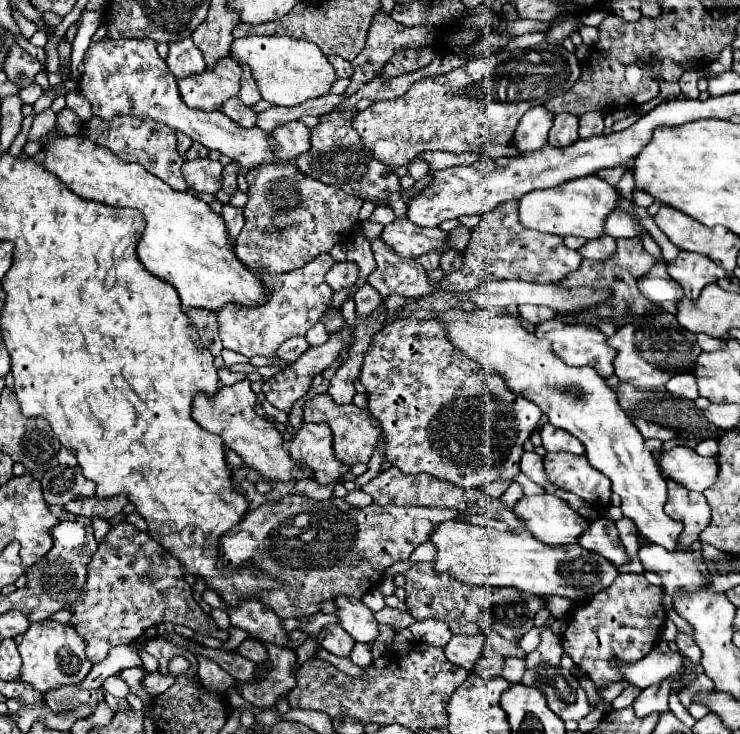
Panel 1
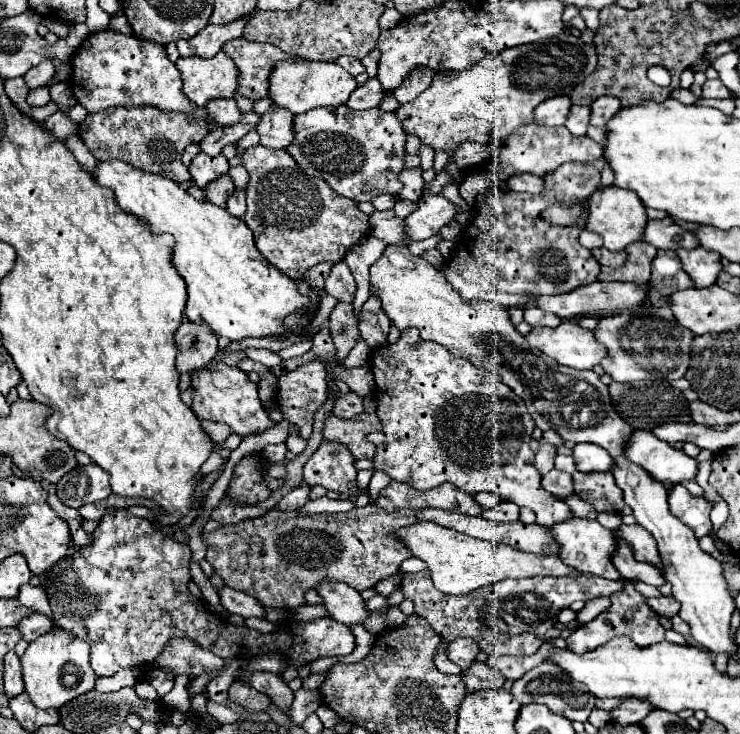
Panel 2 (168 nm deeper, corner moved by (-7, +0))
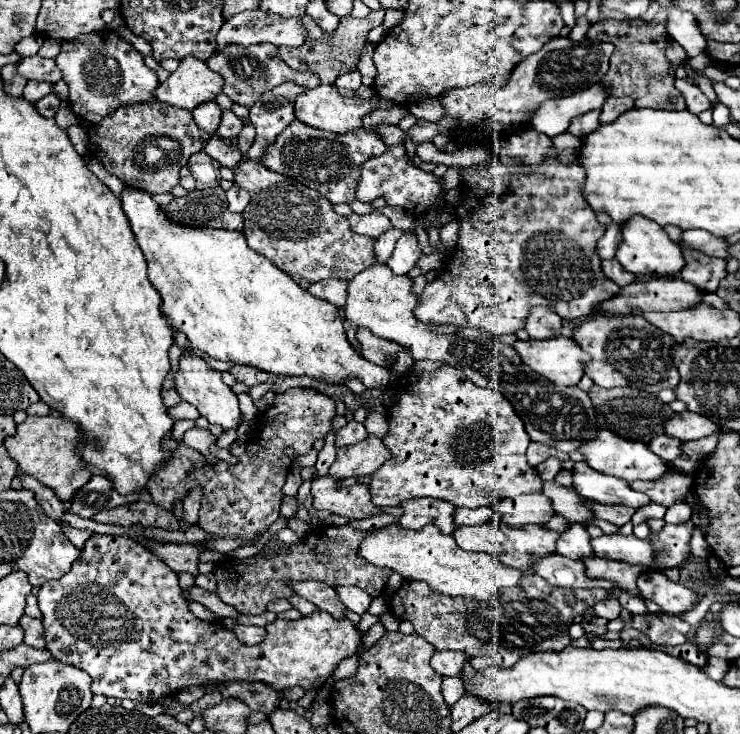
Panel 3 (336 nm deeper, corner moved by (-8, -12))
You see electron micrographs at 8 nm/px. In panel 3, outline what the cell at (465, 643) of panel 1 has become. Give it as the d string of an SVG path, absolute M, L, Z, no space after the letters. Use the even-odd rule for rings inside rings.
M452 650L436 652L432 656L432 660L430 660L432 668L440 676L460 676L466 662L468 662L468 656L464 652L460 652L460 650L456 650L456 652L452 652Z

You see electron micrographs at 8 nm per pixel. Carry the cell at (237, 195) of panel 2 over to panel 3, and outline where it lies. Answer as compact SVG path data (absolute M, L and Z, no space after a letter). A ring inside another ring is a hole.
M236 184L226 192L226 196L228 196L228 210L236 212L236 214L242 214L244 208L246 208L246 204L248 204L248 200L250 200L248 192L242 190L242 188L238 188Z

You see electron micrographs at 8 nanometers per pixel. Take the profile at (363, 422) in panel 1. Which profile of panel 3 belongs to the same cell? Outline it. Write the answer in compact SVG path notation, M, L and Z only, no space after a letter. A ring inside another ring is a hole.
M370 434L366 440L352 446L342 446L336 450L336 460L330 466L330 476L350 478L350 476L370 476L388 460L388 448L384 442Z

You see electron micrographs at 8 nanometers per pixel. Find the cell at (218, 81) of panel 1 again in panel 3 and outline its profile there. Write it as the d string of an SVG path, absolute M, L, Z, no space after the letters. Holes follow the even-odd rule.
M186 56L180 60L178 70L156 88L156 98L176 108L194 110L204 102L216 100L222 88L224 78L220 74L212 72L206 62Z

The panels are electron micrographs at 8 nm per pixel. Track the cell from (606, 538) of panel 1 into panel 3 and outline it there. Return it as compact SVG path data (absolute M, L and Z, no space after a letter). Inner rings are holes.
M648 570L640 574L638 588L642 590L644 600L656 602L664 612L670 612L670 614L686 612L700 600L700 596L694 590L670 580L660 570Z

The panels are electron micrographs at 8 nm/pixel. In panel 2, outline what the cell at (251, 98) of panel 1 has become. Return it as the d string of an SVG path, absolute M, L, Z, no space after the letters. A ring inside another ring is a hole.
M235 38L223 46L223 52L235 62L239 70L237 92L249 100L267 98L269 76L275 62L287 58L287 54L271 44L249 42L245 38Z

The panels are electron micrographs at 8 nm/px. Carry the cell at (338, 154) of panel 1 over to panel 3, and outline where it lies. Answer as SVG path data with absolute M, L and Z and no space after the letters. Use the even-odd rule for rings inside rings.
M294 120L276 138L276 144L268 148L268 156L260 158L260 162L274 172L280 172L288 178L302 182L308 188L318 190L332 204L340 204L356 200L356 188L360 182L362 164L374 156L382 156L386 150L388 144L380 138L376 128L358 128L354 132L334 134L300 124L300 120Z

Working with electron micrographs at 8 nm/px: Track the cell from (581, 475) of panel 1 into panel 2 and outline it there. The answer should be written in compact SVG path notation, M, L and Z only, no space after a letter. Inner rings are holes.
M561 454L555 458L555 468L569 472L573 476L577 496L589 502L597 512L621 512L621 508L625 506L623 492L615 484L613 474L609 472L583 474L575 468L571 456L561 456Z

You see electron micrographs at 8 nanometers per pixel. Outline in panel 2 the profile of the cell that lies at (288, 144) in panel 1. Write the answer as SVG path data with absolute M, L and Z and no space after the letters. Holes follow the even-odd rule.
M273 104L267 114L259 120L259 144L267 148L287 148L293 140L293 116L287 108Z

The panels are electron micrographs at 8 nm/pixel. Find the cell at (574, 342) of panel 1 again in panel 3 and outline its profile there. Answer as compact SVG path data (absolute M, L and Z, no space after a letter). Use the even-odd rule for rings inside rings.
M566 336L528 342L518 340L514 342L514 348L534 372L560 386L576 386L584 376L584 366L590 362L590 356L576 340Z

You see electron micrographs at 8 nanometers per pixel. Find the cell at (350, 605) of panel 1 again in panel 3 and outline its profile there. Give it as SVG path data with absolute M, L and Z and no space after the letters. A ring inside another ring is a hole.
M298 582L298 584L292 584L292 588L294 588L294 592L298 596L304 596L312 604L316 604L318 610L328 612L336 620L344 620L346 618L348 608L340 600L336 588L332 588L332 586L324 584L324 582Z

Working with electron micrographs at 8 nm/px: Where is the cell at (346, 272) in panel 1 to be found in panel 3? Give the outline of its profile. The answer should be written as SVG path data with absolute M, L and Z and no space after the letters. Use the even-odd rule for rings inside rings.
M328 278L322 282L314 282L308 286L308 292L316 298L322 298L330 304L334 304L336 308L344 308L346 304L346 288L348 282L346 280L338 280L338 278Z

